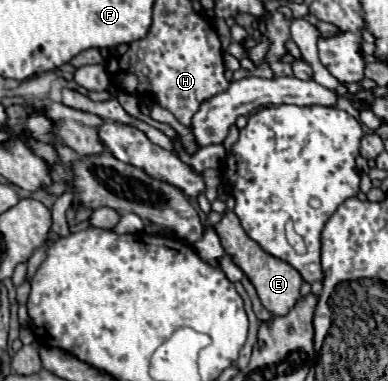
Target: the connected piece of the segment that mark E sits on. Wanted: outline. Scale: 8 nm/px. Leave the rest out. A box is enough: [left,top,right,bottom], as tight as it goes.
[214,210,302,316]

